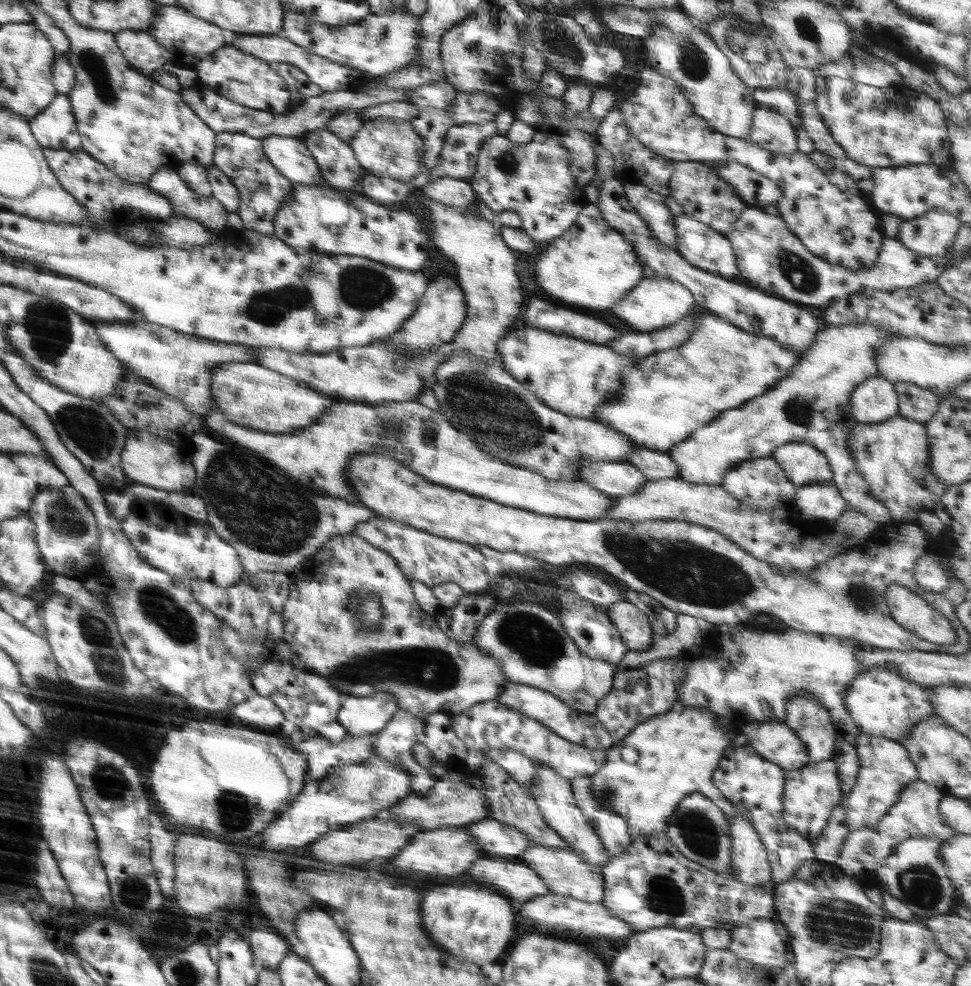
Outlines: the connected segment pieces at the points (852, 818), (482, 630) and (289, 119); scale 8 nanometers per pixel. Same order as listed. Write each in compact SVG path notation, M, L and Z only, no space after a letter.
M861 732L857 739L856 751L860 768L856 783L844 800L844 824L850 833L862 828L875 828L878 820L890 810L890 806L898 802L902 792L919 780L918 771L909 753L896 740Z
M513 601L500 604L485 616L472 642L480 651L494 657L510 683L529 684L555 694L577 711L594 713L598 702L612 690L617 665L592 659L580 651L564 630L560 619L541 603Z
M199 79L180 91L182 99L204 123L206 123L215 133L237 132L248 134L254 138L266 138L272 134L278 136L297 137L304 132L310 132L318 129L324 129L326 122L342 111L342 109L353 108L362 109L386 102L402 102L406 98L404 89L388 88L372 89L370 91L349 91L337 90L334 92L323 92L320 96L314 96L305 100L299 107L287 111L285 114L259 111L255 108L248 108L242 104L235 103L221 94L211 91L207 85Z

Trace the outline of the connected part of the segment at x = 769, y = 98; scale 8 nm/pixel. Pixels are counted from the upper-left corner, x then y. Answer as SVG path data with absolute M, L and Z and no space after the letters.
M782 88L755 89L753 92L754 100L758 104L771 107L778 114L785 116L790 124L796 129L802 127L802 115L798 109L798 95L796 93Z

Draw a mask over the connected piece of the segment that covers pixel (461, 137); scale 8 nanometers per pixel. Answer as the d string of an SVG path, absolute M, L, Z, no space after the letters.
M495 122L454 125L448 129L438 165L430 171L430 182L450 176L467 180L476 172L477 158L484 139L498 133Z

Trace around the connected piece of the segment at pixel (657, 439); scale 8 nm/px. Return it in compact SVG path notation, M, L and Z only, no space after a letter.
M706 311L680 347L644 357L638 367L623 372L624 385L614 400L596 408L594 420L626 433L640 446L666 452L722 412L769 392L808 350L790 349Z

